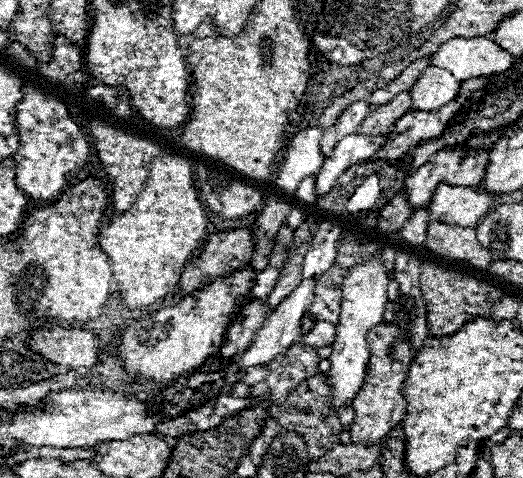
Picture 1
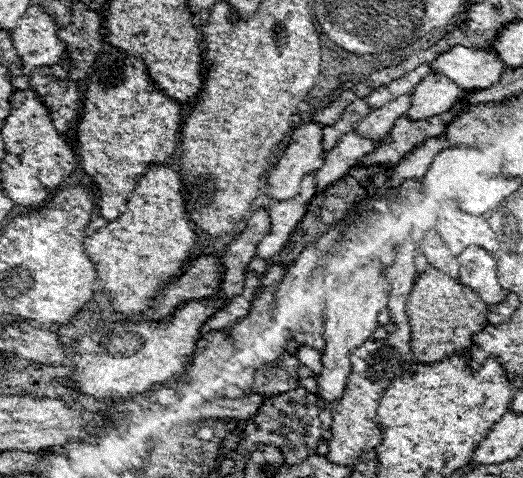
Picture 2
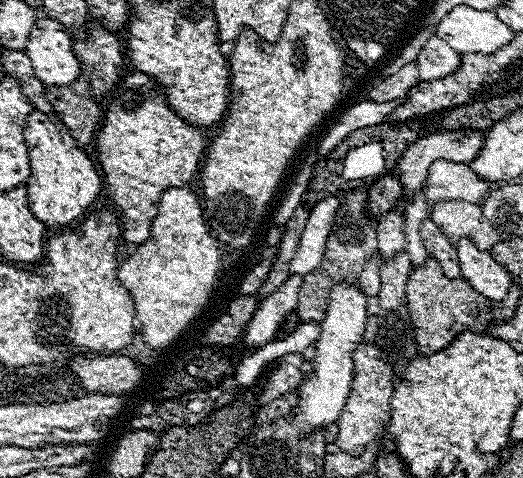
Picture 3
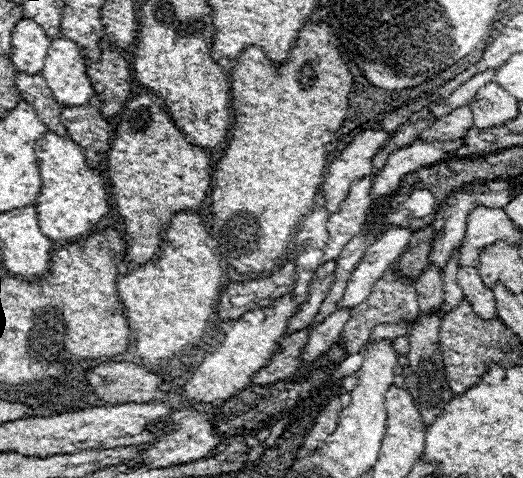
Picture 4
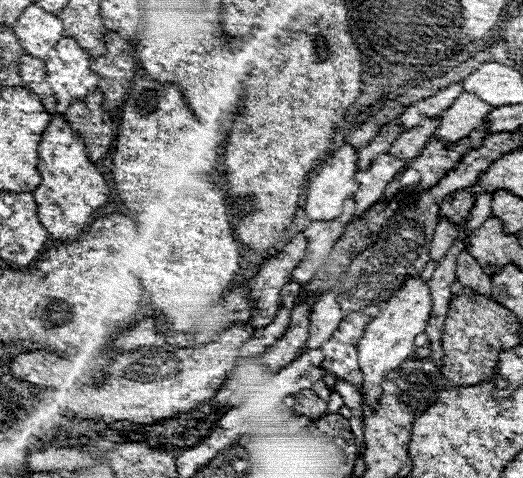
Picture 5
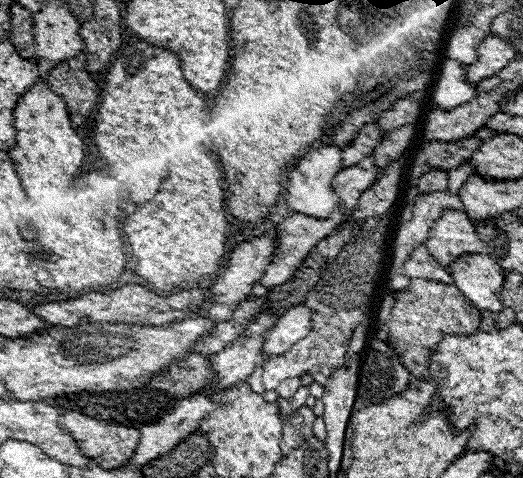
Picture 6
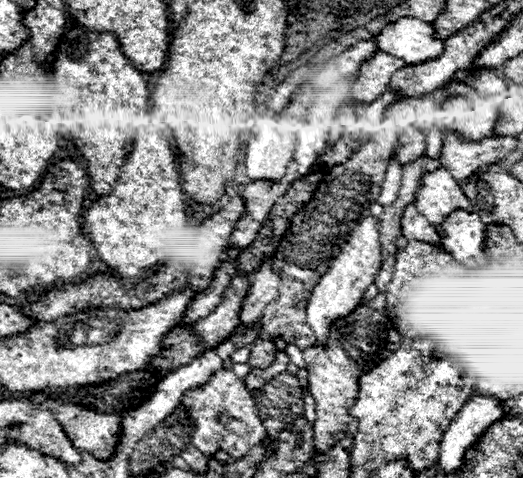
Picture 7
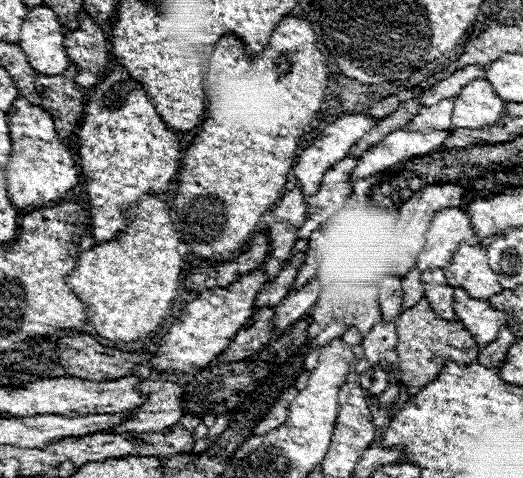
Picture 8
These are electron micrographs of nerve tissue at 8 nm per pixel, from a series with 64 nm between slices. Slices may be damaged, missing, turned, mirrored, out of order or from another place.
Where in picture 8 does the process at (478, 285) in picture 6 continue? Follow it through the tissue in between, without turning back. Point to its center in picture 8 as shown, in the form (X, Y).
(476, 316)

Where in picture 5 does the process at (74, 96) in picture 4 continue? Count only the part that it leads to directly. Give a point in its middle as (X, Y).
(68, 70)

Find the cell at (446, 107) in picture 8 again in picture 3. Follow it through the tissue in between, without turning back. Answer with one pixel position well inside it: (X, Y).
(394, 88)

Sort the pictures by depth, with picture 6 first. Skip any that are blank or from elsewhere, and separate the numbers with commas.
6, 7, 5, 2, 1, 3, 4, 8

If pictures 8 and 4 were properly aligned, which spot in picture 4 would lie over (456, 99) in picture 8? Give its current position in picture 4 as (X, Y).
(480, 102)

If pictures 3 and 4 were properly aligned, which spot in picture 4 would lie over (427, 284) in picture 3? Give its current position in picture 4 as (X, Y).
(461, 321)

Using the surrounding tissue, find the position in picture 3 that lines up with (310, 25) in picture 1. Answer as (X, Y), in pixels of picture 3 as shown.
(342, 22)

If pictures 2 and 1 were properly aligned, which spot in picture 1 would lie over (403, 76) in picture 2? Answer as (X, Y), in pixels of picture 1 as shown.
(395, 75)

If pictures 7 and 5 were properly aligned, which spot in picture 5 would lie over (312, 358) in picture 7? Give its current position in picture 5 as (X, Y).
(363, 402)

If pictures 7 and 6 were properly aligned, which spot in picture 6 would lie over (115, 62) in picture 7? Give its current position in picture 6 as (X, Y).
(168, 83)

